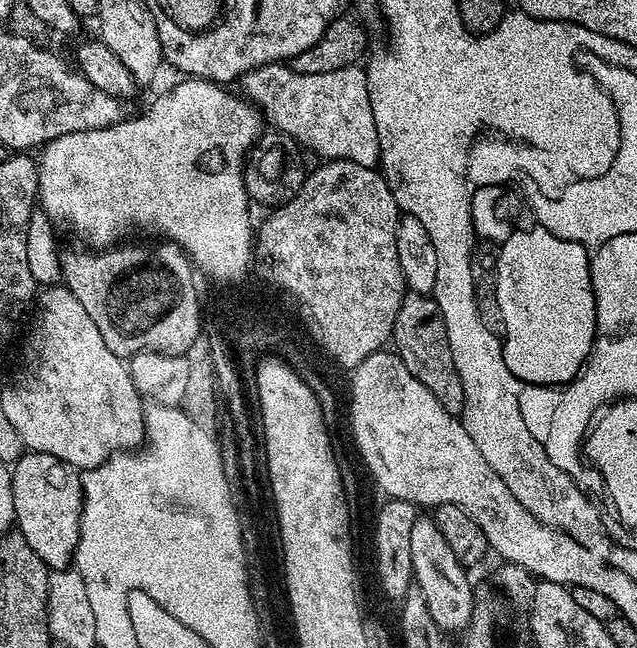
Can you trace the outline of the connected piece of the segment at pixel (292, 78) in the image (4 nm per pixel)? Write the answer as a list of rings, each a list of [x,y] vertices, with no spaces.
[[[284,62],[263,64],[240,77],[238,88],[251,103],[262,110],[267,123],[275,131],[294,137],[301,149],[309,153],[317,152],[318,155],[324,156],[320,158],[325,161],[349,160],[358,166],[377,167],[380,158],[380,140],[376,137],[374,110],[371,106],[368,81],[363,67],[330,70],[330,74],[298,74]]]

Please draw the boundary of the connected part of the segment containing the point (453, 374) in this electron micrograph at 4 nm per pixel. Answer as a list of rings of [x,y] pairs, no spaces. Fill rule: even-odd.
[[[416,294],[405,299],[403,310],[394,320],[391,343],[396,355],[406,362],[406,370],[442,402],[447,412],[463,413],[464,391],[462,378],[458,378],[458,370],[454,366],[454,354],[450,354],[450,338],[446,338],[446,322],[439,310],[428,312],[428,304],[423,295]],[[396,344],[396,345],[395,345]]]

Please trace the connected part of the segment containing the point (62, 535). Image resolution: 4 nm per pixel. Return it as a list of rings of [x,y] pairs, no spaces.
[[[25,451],[11,465],[14,490],[15,527],[26,538],[30,550],[42,558],[49,570],[67,569],[73,563],[80,541],[80,515],[84,509],[82,476],[71,464],[64,464],[45,452]]]

